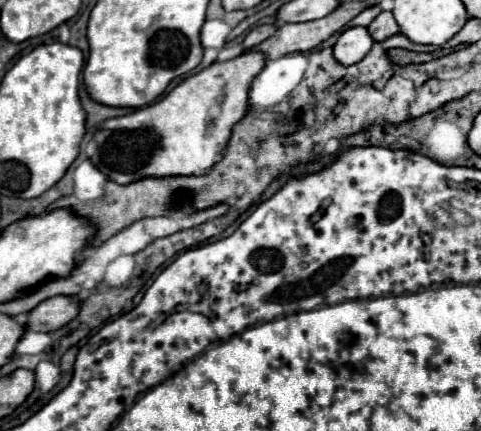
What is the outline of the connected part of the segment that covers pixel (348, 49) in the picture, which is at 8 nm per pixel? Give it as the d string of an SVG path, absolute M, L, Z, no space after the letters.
M353 27L353 29L347 29L339 35L339 39L333 47L333 57L341 65L353 65L369 53L371 45L373 45L373 39L367 33L367 29Z

